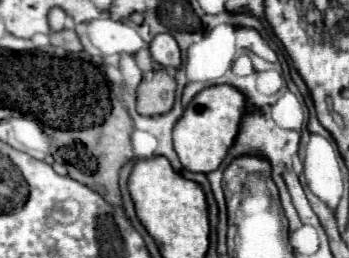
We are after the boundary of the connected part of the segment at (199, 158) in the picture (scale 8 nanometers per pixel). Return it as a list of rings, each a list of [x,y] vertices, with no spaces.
[[[210,86],[204,88],[184,110],[184,116],[174,126],[174,150],[182,166],[190,172],[214,172],[224,162],[228,150],[238,136],[238,122],[242,122],[242,106],[246,106],[246,94],[234,90],[234,86]]]

